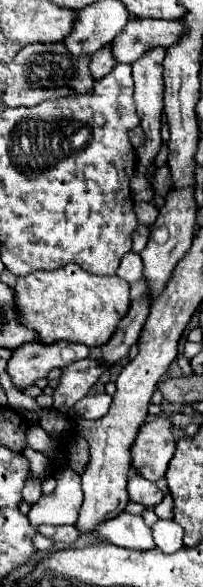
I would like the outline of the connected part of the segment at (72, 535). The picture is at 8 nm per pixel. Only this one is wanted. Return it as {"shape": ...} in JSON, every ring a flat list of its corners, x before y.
{"shape":[[43,526,39,532,47,538,51,538,57,546,73,546,79,538,79,532,75,526]]}

